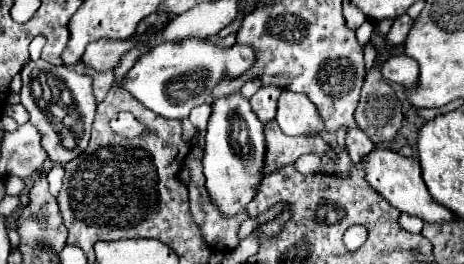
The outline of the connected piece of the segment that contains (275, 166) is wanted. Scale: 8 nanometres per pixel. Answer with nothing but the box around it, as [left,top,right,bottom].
[262,123,326,177]

